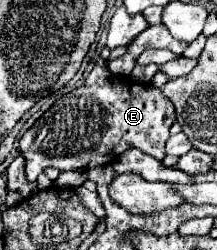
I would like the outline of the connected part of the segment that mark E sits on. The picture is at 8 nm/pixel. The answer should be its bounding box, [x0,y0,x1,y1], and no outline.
[20,65,176,181]

